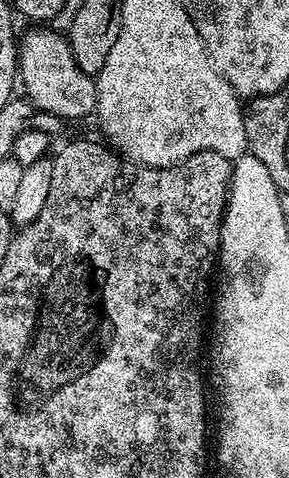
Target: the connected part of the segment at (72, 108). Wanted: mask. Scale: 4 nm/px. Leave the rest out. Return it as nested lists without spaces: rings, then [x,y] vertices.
[[[41,28],[37,35],[34,38],[25,38],[19,42],[19,53],[17,56],[17,72],[19,75],[19,86],[21,86],[25,91],[23,91],[24,97],[28,99],[28,101],[32,102],[34,111],[40,112],[41,110],[45,114],[54,114],[57,118],[85,118],[94,113],[94,110],[97,106],[97,84],[96,81],[90,75],[85,74],[80,68],[79,64],[75,60],[75,56],[71,52],[71,48],[69,47],[69,39],[66,37],[64,33],[61,34],[52,34],[51,31],[45,30],[49,28]]]

